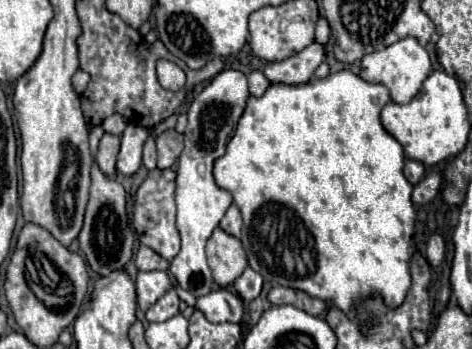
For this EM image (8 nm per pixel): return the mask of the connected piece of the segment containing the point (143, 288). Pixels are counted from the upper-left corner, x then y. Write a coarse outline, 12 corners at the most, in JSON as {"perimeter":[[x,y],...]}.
{"perimeter":[[167,272],[137,274],[137,304],[145,312],[173,282]]}

